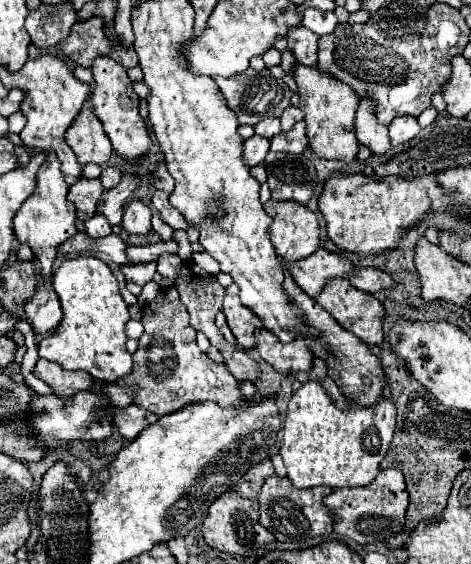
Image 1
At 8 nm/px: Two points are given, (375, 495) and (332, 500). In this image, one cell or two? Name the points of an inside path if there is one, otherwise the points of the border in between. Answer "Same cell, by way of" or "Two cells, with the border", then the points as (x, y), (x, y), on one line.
Same cell, by way of (353, 492)

